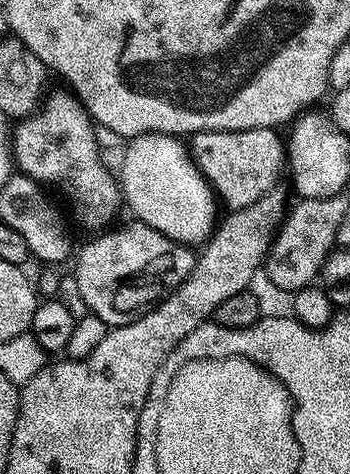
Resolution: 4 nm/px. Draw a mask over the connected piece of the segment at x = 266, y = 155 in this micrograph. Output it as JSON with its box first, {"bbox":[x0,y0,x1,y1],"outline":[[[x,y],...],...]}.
{"bbox":[190,127,286,211],"outline":[[[274,127],[262,129],[246,129],[245,131],[197,131],[190,139],[190,154],[196,167],[204,174],[204,179],[212,186],[216,198],[225,203],[228,211],[241,211],[254,201],[258,201],[281,182],[280,171],[286,167],[286,147],[282,142],[281,132]]]}

